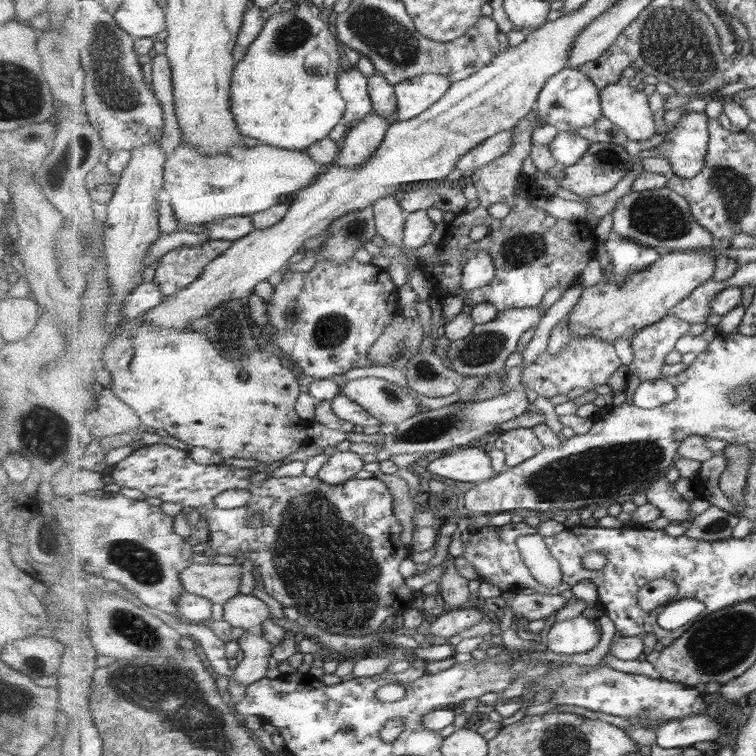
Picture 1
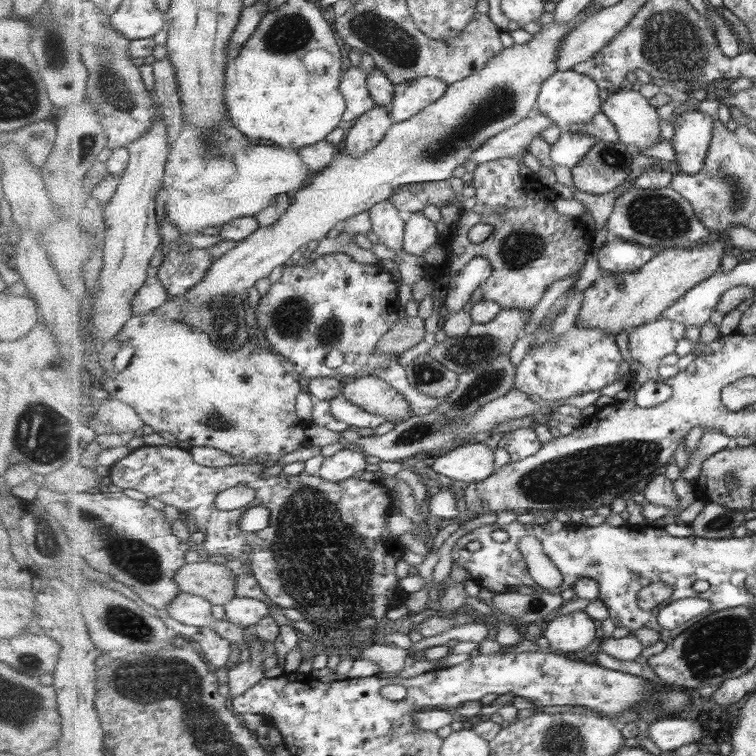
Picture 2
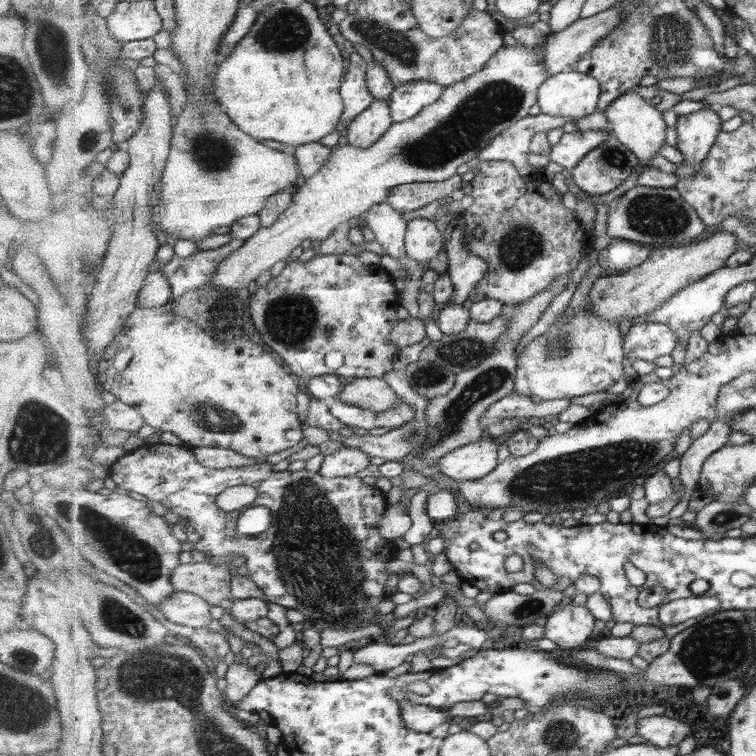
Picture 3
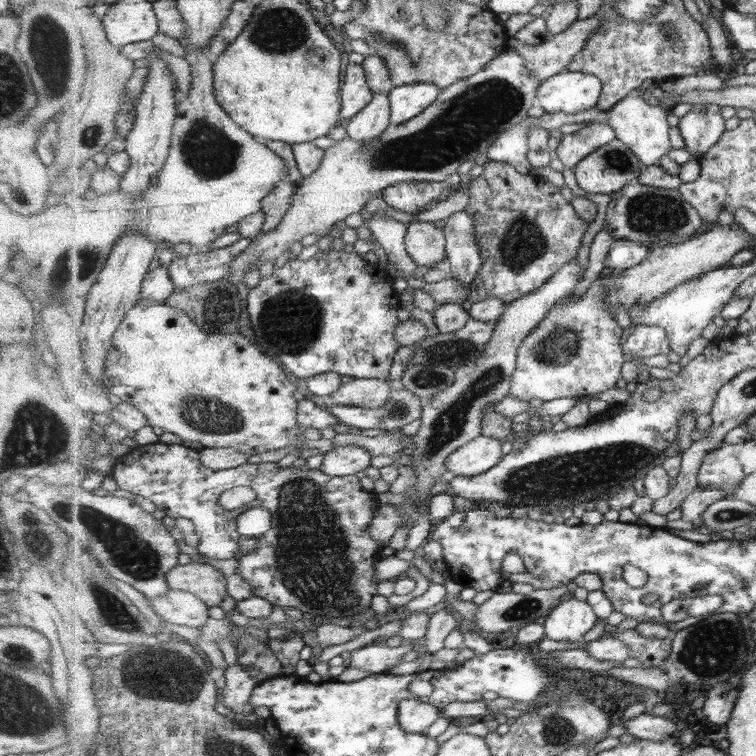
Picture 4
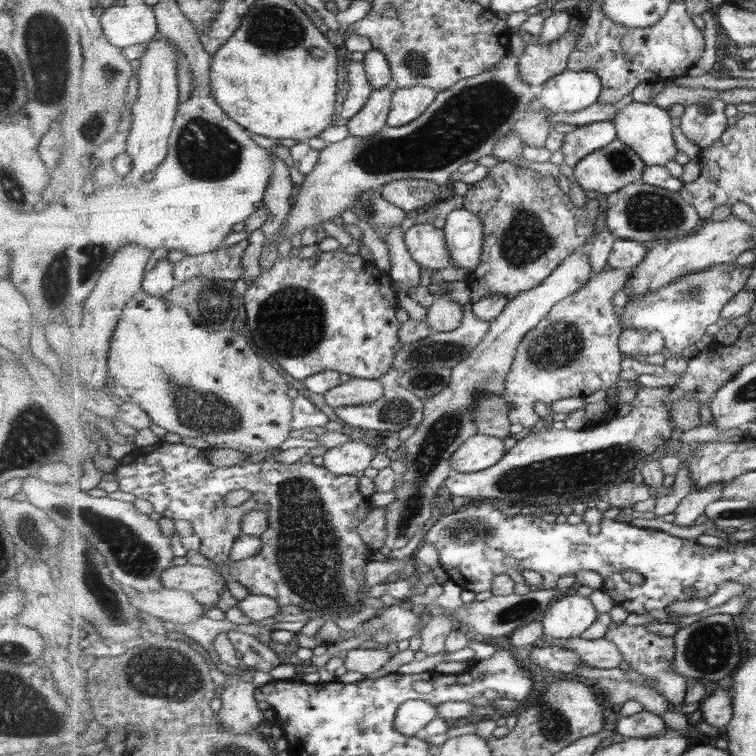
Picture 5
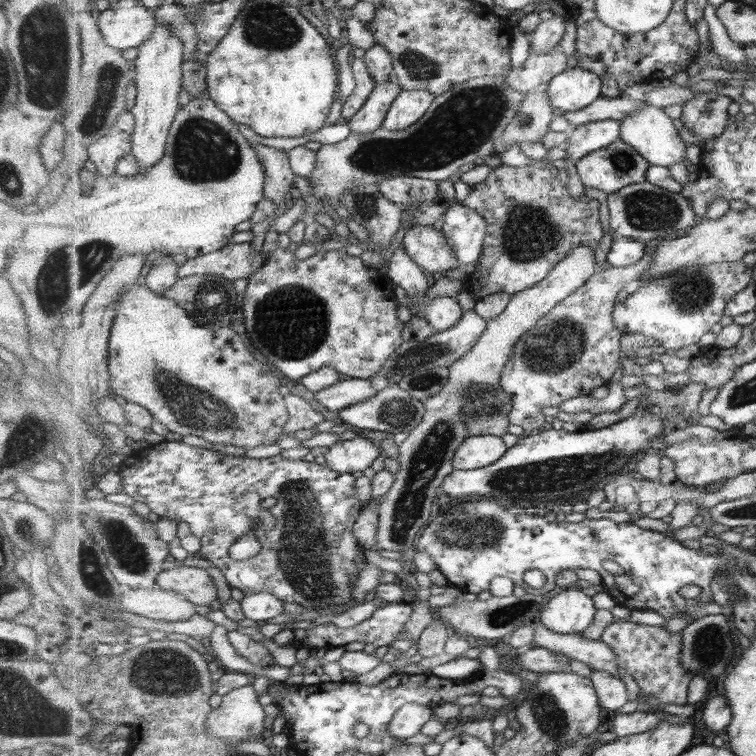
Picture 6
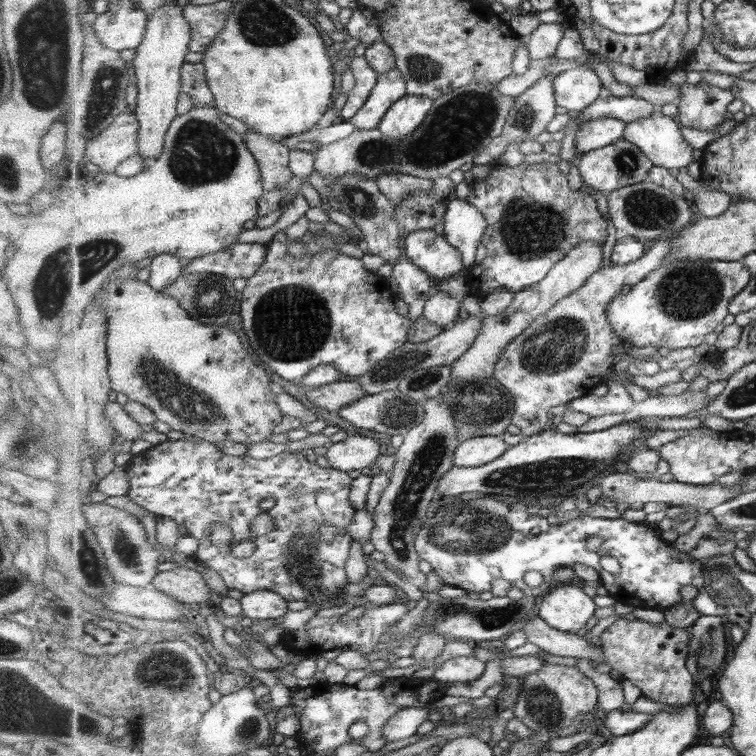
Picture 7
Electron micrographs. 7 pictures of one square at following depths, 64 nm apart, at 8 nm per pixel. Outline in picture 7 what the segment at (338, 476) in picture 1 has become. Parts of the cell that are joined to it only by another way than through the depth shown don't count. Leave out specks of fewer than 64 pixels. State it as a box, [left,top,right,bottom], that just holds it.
[325,434,384,473]

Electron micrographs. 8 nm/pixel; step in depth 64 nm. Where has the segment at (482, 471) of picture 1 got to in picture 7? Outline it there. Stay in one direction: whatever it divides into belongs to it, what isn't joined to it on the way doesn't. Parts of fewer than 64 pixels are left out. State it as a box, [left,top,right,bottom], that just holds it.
[455,436,511,468]

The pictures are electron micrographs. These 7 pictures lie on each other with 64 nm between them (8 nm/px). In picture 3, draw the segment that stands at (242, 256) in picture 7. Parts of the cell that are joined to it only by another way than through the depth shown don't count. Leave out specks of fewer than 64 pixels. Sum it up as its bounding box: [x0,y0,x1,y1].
[161,239,245,296]

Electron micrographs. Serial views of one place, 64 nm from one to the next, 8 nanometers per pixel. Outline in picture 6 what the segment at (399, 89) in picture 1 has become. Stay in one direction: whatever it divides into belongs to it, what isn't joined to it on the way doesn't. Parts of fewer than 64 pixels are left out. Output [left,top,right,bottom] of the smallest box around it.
[383,90,436,130]

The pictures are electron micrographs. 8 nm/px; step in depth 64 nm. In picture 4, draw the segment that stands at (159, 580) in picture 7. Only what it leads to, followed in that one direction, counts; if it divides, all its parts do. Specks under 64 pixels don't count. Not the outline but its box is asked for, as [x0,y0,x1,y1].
[166,561,230,606]

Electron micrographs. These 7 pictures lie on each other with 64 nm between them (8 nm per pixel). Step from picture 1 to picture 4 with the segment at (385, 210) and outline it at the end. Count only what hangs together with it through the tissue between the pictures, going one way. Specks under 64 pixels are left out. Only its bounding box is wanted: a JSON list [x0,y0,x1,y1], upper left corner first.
[365,214,423,277]

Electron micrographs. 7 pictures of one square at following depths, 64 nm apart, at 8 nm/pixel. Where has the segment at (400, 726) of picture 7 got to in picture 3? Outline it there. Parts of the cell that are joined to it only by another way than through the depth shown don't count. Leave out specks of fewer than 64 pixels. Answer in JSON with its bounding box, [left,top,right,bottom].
[399,698,454,735]

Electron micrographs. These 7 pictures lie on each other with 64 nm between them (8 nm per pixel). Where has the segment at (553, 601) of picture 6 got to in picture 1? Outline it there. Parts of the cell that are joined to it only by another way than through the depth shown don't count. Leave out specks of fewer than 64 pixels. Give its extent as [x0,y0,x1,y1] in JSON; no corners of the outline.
[547,617,601,654]

